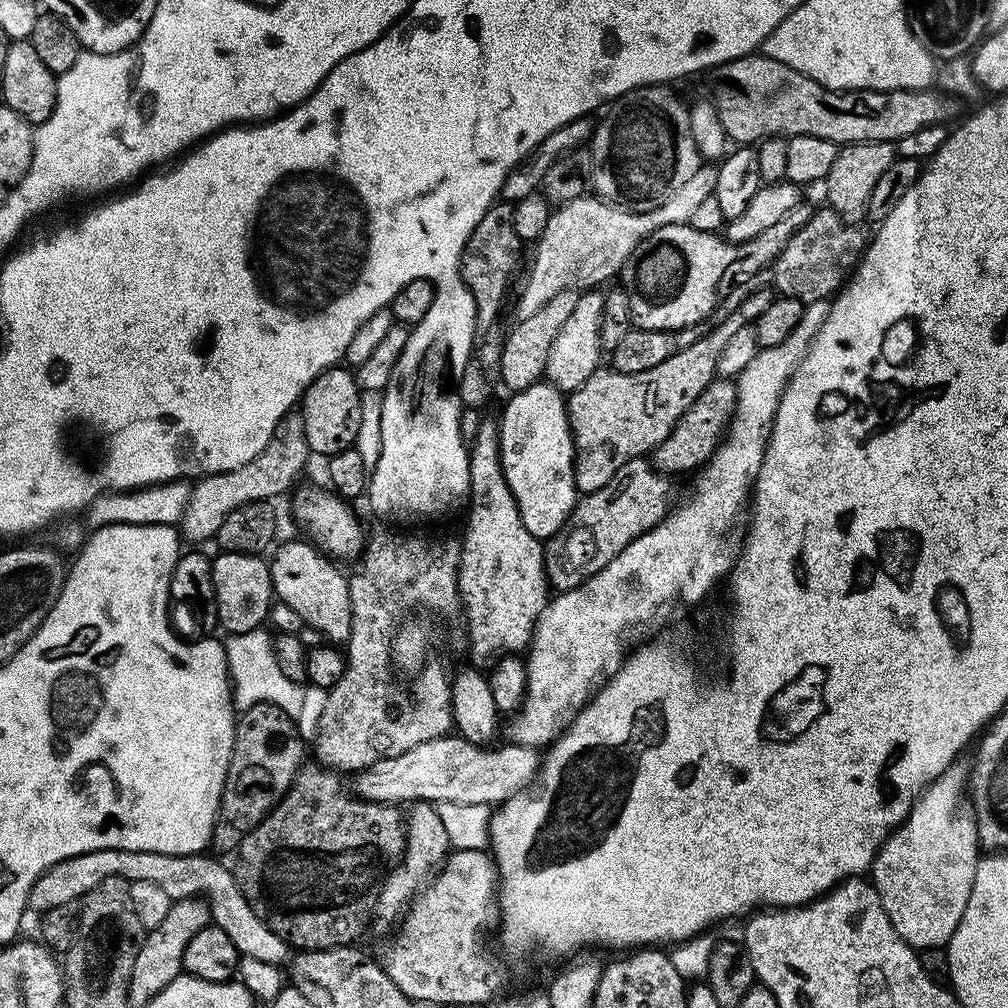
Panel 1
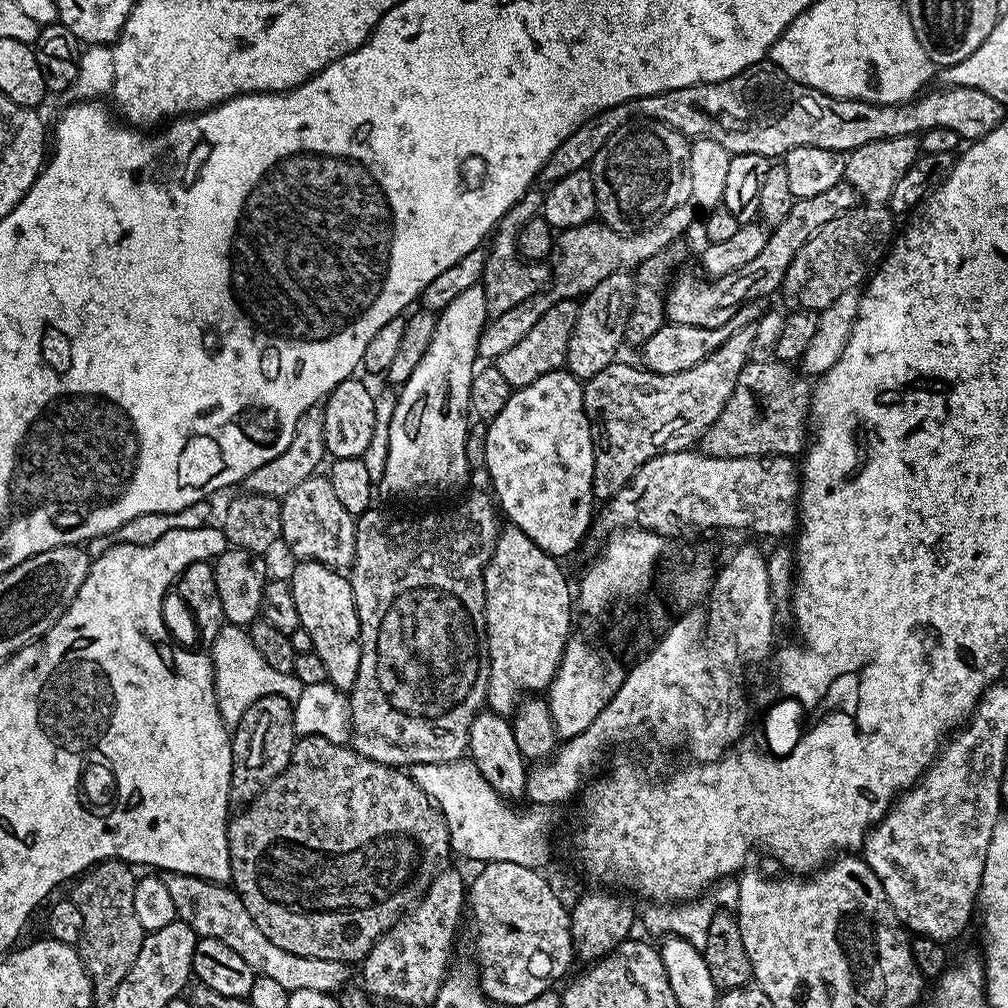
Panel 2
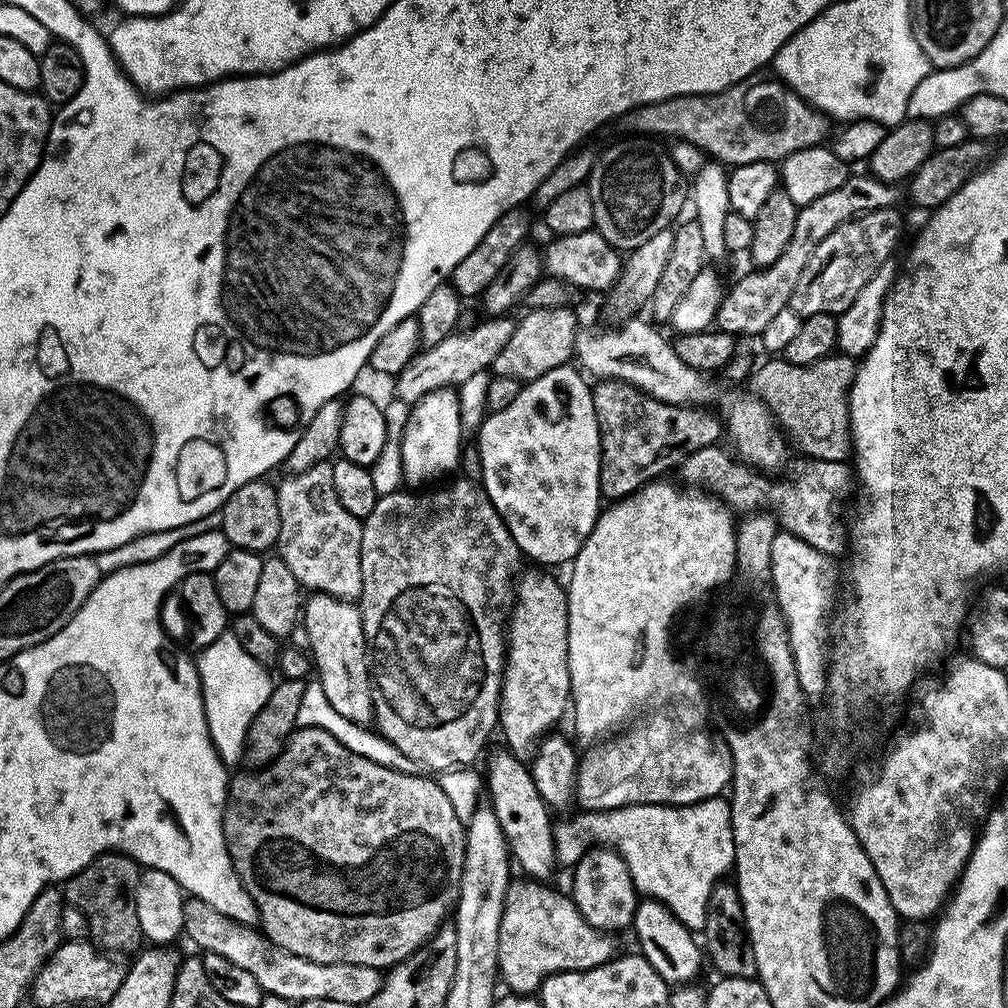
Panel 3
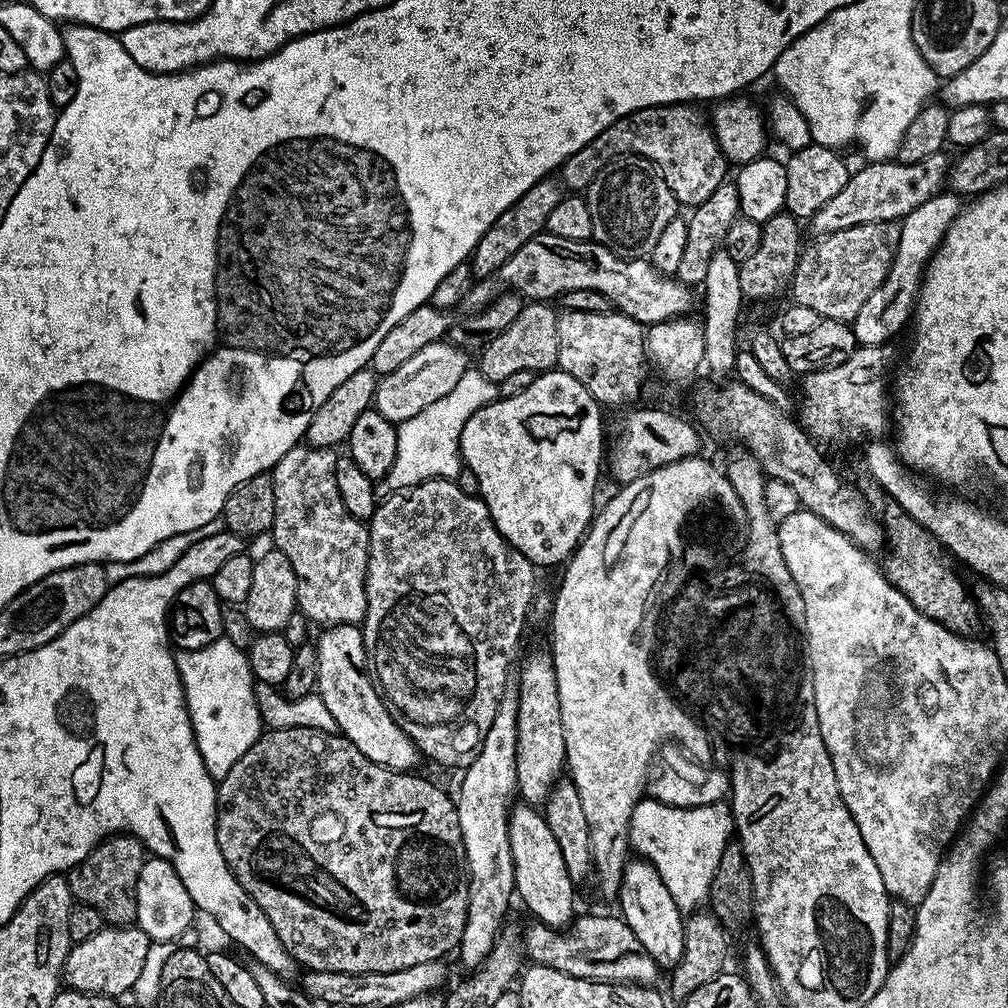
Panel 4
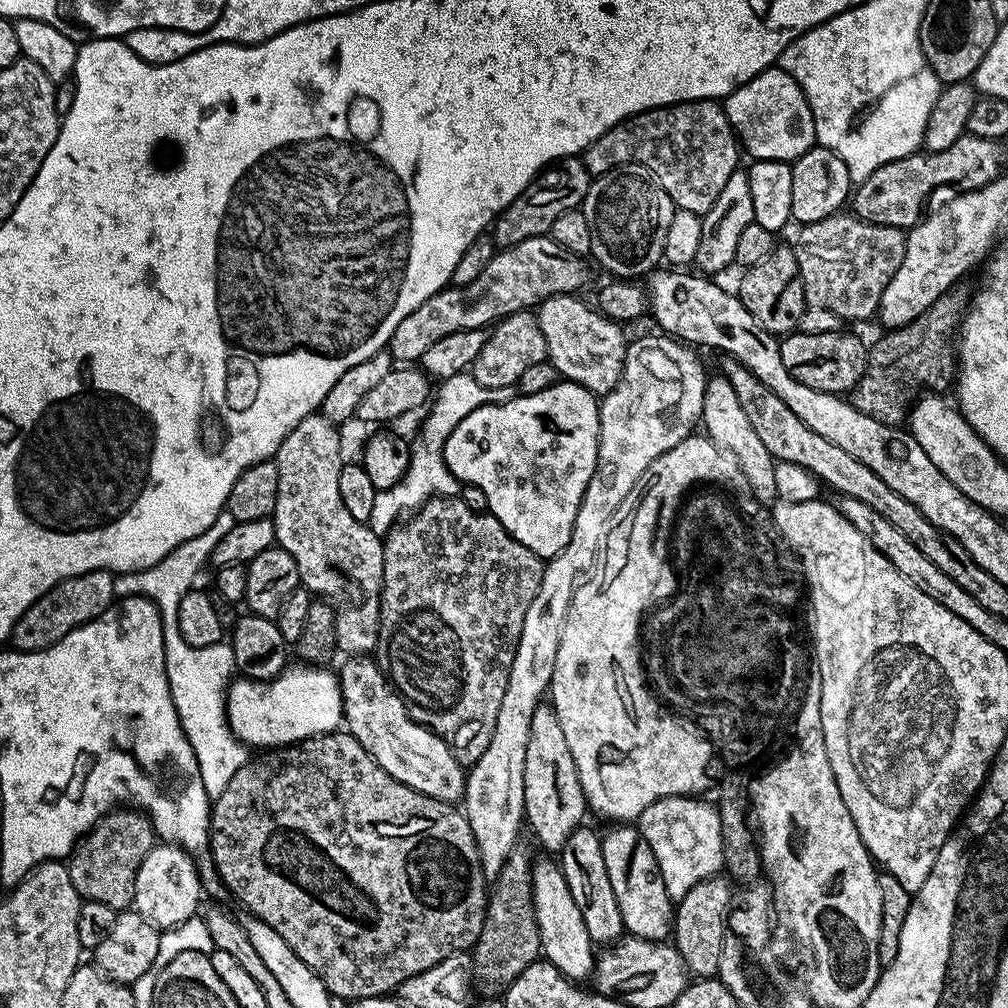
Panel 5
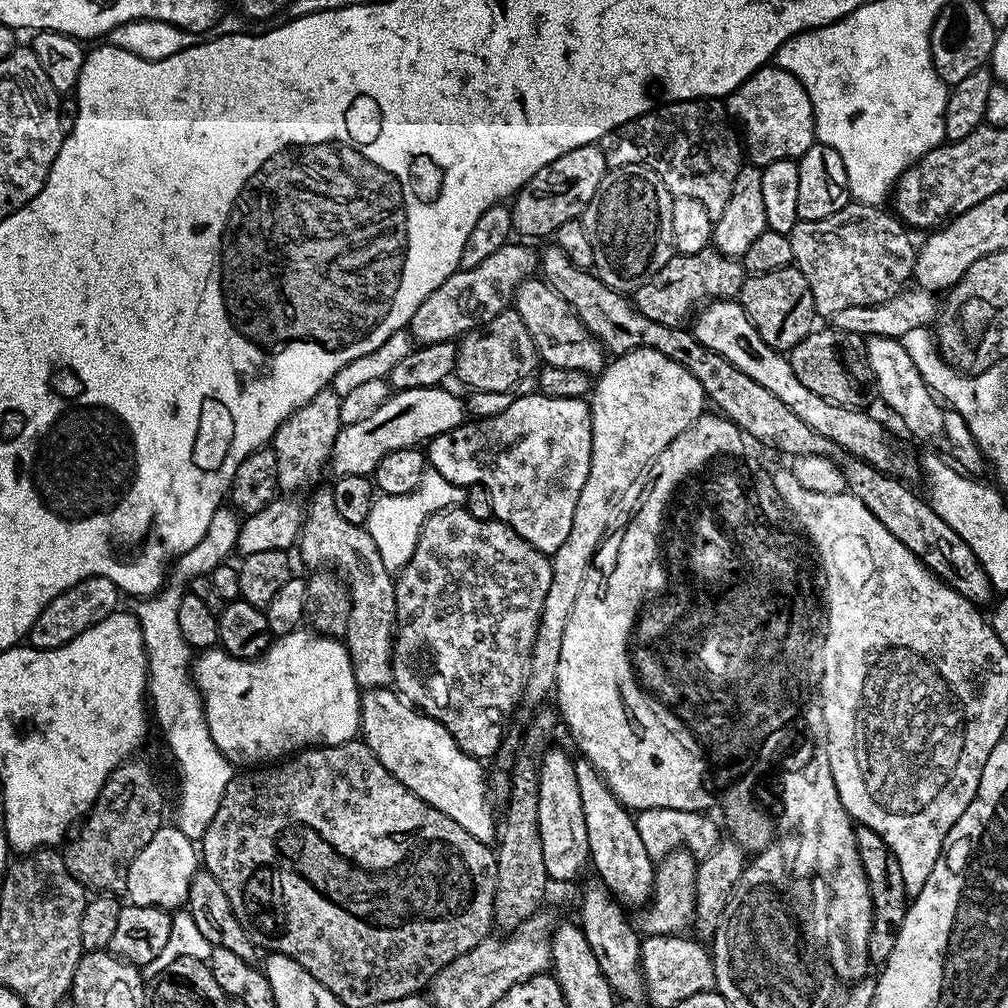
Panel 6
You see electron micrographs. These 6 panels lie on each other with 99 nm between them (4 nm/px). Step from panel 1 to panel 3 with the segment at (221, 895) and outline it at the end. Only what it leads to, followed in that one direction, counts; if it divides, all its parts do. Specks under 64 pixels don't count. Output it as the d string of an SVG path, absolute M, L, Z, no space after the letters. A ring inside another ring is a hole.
M195 898L184 901L183 935L189 936L200 947L201 953L222 954L229 962L242 966L242 970L258 978L258 986L265 994L277 995L291 1002L314 998L330 998L330 1002L346 1002L349 1006L363 1006L380 992L382 972L379 968L357 964L323 964L298 958L268 941L263 931L234 922L226 914L218 914L214 906Z

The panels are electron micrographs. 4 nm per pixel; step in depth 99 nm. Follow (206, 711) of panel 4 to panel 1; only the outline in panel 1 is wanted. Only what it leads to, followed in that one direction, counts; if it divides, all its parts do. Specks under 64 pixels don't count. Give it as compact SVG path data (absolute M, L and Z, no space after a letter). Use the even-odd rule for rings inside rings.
M263 627L249 632L231 633L223 641L228 674L232 685L232 703L237 709L243 710L255 704L273 704L278 706L287 716L297 717L302 707L304 688L290 682L286 674L278 667L278 658L274 658L272 636L264 633Z

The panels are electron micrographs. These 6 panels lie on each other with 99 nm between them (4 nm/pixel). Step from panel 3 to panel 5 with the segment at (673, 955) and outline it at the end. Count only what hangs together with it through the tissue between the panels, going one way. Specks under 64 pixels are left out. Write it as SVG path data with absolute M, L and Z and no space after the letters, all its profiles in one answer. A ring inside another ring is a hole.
M612 826L602 836L602 858L606 858L606 874L610 874L610 886L614 890L614 898L618 898L618 910L622 910L622 922L627 935L637 936L643 940L664 942L673 931L674 901L666 890L666 882L662 878L662 870L658 866L658 858L654 858L654 850L650 850L650 842L641 834L636 826Z

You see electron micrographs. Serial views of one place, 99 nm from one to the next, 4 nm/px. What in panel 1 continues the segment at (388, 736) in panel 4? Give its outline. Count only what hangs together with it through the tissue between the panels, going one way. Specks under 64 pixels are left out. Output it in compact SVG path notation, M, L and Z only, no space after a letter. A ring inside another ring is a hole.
M288 540L270 556L272 591L279 603L302 614L305 626L318 630L325 641L343 645L350 638L352 629L348 576L340 573L315 543L304 540Z

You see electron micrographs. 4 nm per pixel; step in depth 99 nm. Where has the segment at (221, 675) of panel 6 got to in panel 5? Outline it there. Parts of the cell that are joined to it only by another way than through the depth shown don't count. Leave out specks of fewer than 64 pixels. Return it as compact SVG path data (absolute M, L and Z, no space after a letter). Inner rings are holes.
M296 662L273 680L233 679L226 689L226 715L232 735L245 746L271 750L337 731L344 718L344 703L337 673L328 670Z

